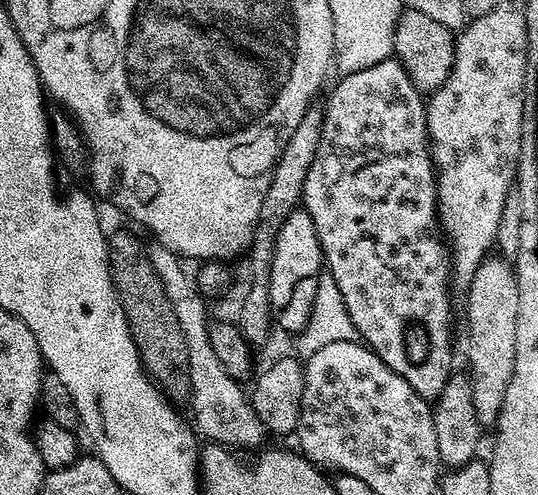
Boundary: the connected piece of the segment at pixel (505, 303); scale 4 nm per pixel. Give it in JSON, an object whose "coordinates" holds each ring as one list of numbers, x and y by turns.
{"coordinates":[[488,255,477,266,471,283,465,289,467,295,467,364,473,390,473,410,477,410,480,425,498,425,501,414,501,402,505,402,505,390,509,390,509,378,515,373,515,355,517,354,517,306,519,291,515,281,515,269,503,256]]}

